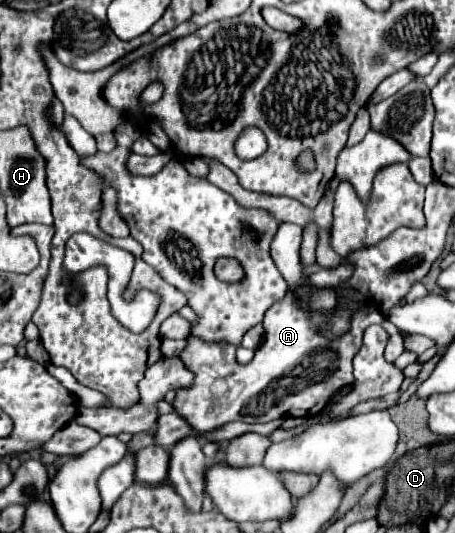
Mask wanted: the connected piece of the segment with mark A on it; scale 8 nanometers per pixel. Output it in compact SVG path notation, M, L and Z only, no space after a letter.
M282 223L272 239L270 255L282 277L288 281L290 291L282 301L274 303L266 311L264 343L256 349L256 355L250 363L238 363L235 359L234 345L198 341L198 337L190 337L186 349L180 353L180 359L186 363L190 371L196 373L196 379L192 387L176 391L174 407L176 413L180 413L196 431L208 433L228 421L266 423L276 417L318 415L342 387L352 385L352 359L362 347L364 329L368 329L370 325L378 323L386 327L389 340L384 357L387 361L396 361L404 351L404 341L398 329L388 329L390 323L374 305L362 307L354 315L350 333L342 335L336 341L328 341L312 329L308 317L304 315L304 307L300 307L298 301L294 301L294 291L300 285L310 285L300 265L300 241L302 227L292 223Z

